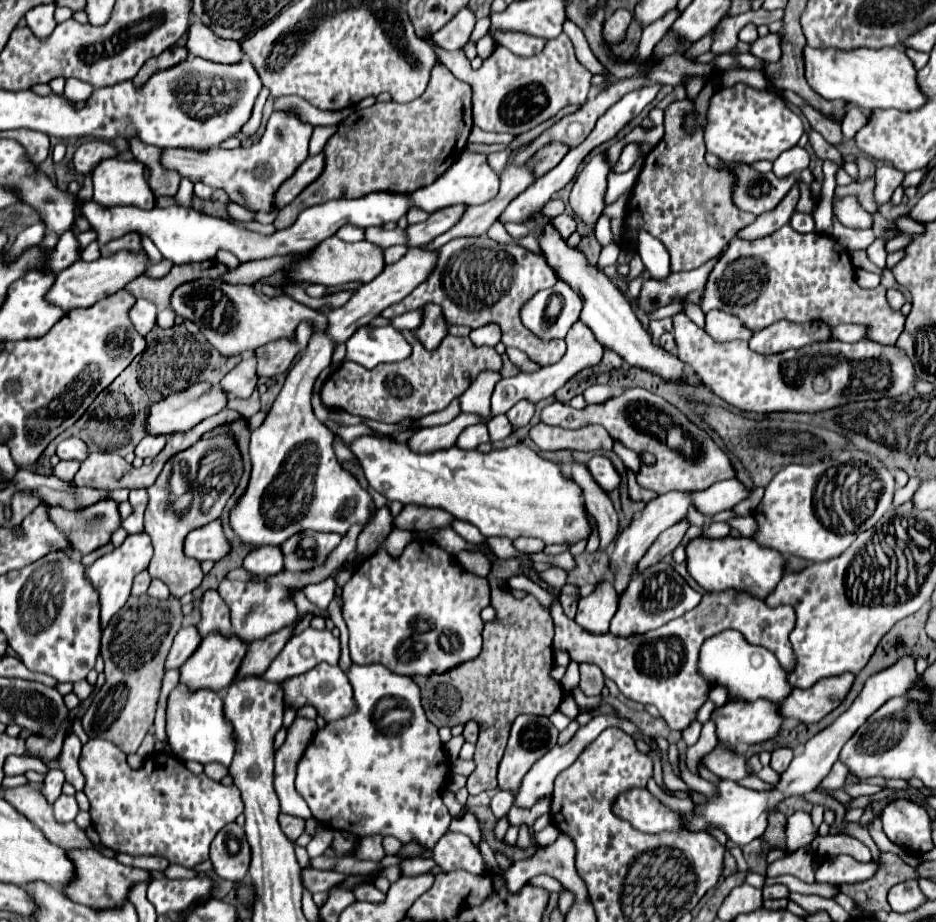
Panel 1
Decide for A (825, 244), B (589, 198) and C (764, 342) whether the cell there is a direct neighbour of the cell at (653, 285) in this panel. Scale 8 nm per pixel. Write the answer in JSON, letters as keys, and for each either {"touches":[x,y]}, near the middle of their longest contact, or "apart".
{"A":{"touches":[707,278]},"B":"apart","C":"apart"}

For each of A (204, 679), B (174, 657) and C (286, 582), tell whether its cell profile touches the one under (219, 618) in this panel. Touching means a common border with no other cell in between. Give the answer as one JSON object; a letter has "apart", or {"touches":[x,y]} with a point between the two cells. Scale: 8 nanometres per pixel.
{"A":{"touches":[219,632]},"B":{"touches":[198,631]},"C":{"touches":[228,609]}}

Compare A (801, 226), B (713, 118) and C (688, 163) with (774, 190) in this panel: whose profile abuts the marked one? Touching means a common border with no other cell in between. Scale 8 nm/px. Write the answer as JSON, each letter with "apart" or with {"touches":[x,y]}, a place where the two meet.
{"A":"apart","B":{"touches":[738,162]},"C":{"touches":[731,195]}}

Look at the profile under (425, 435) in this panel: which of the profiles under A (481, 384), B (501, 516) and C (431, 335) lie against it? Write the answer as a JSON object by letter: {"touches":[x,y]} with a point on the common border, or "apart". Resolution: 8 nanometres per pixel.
{"A":{"touches":[475,412]},"B":{"touches":[428,452]},"C":"apart"}

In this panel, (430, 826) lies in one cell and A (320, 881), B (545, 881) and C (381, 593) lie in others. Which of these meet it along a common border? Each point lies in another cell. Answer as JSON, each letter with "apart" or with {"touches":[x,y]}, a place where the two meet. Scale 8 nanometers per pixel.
{"A":"apart","B":"apart","C":{"touches":[396,673]}}

